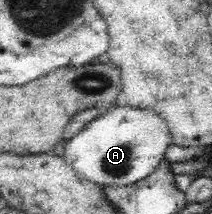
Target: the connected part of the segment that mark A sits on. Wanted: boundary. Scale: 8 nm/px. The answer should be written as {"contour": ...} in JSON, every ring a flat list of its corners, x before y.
{"contour":[[123,101,87,122,75,137,66,140,63,157,79,177,93,184,133,185,159,167,169,145,173,145,173,138,165,118,151,109,134,109]]}

